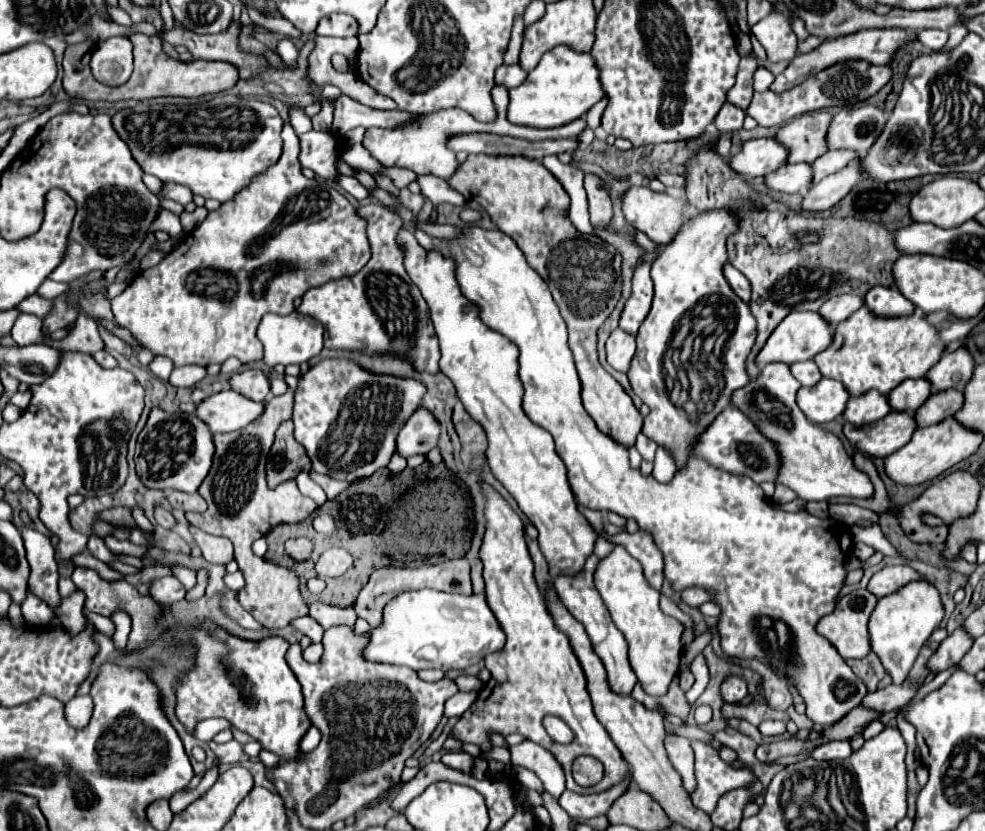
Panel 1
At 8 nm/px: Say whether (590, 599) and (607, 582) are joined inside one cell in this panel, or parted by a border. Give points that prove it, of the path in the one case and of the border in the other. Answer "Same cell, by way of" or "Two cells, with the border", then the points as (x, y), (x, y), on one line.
Two cells, with the border (600, 560), (594, 576), (595, 587), (603, 598), (613, 623), (615, 623), (617, 629), (623, 632), (627, 640), (628, 658), (632, 667)

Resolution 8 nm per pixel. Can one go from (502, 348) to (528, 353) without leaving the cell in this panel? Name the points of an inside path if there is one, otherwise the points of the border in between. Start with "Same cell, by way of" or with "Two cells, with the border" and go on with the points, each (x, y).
Two cells, with the border (472, 303), (478, 307), (481, 321), (489, 329), (500, 333), (517, 346), (517, 361), (519, 364), (517, 375), (524, 391), (522, 396), (523, 408)

